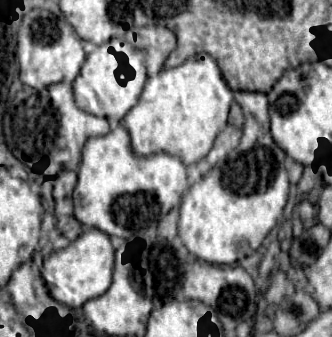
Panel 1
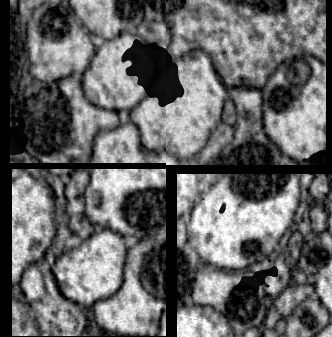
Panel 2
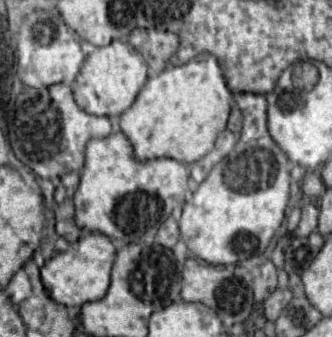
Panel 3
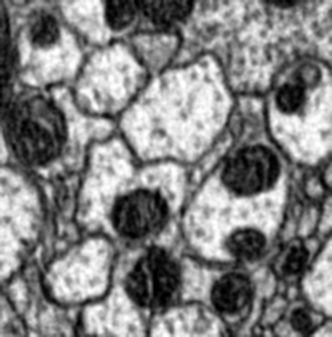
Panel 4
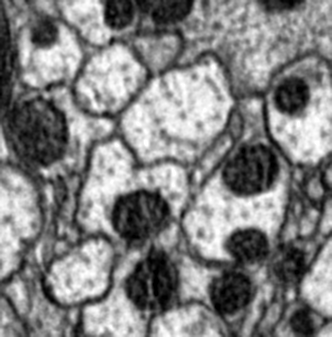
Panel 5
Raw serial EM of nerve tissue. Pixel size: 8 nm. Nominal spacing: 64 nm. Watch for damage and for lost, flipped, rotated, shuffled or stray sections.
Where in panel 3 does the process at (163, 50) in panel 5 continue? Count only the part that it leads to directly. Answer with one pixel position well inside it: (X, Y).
(158, 46)

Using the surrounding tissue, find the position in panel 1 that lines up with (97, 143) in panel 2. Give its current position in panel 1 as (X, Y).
(88, 149)

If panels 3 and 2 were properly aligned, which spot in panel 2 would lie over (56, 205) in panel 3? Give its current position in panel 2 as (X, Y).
(68, 203)

